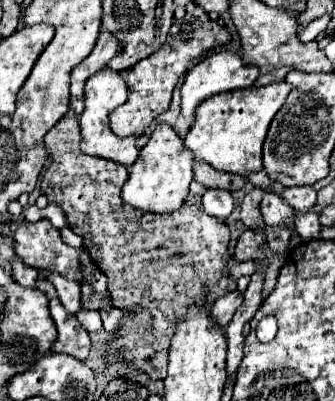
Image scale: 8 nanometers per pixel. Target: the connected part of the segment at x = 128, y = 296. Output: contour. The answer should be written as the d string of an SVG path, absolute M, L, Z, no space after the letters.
M74 111L52 127L46 135L46 149L52 157L52 165L42 177L42 193L50 203L58 205L70 223L70 229L84 239L84 251L96 263L96 267L108 277L108 291L112 297L112 305L124 311L124 319L120 321L116 333L110 337L104 347L104 355L114 361L132 363L134 369L146 373L150 379L158 381L166 375L168 363L168 339L174 335L178 319L186 313L186 307L194 293L202 295L210 287L216 287L216 299L236 289L236 281L228 275L228 261L232 255L228 253L230 229L224 221L210 217L202 207L200 195L190 195L178 211L172 213L150 213L126 205L120 199L122 185L128 179L128 169L120 163L88 157L80 151L80 127Z

